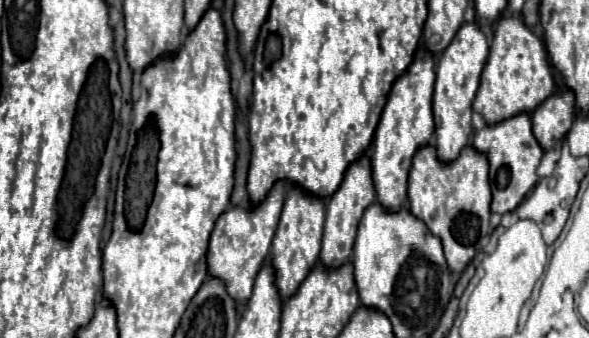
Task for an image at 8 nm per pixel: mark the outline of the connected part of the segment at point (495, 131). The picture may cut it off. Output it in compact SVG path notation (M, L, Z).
M517 113L499 123L485 125L481 131L475 133L471 143L477 151L485 151L485 155L489 157L489 165L491 165L489 181L491 181L491 191L493 191L491 211L495 213L513 211L539 181L537 167L543 157L543 149L531 131L531 115Z

